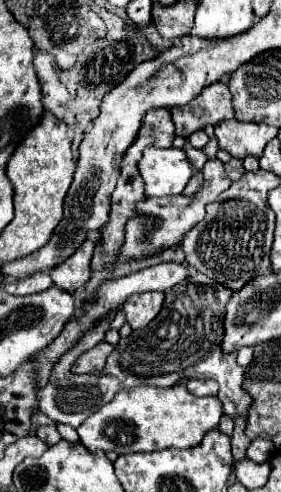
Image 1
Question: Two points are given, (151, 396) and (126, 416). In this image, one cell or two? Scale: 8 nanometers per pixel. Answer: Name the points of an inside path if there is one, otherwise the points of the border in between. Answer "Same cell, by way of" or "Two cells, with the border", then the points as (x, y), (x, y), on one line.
Same cell, by way of (138, 407)

